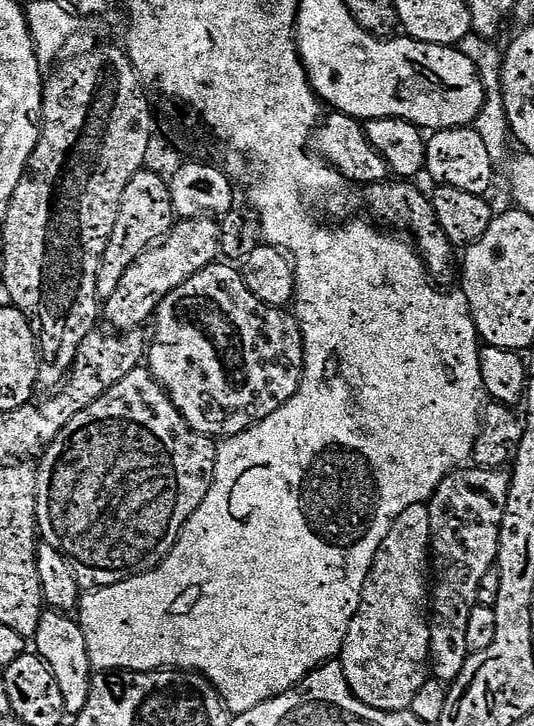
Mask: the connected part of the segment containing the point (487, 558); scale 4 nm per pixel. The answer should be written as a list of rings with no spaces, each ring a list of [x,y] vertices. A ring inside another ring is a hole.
[[[461,467],[446,477],[430,501],[434,568],[440,571],[441,576],[441,580],[434,584],[435,624],[430,668],[435,679],[437,676],[447,682],[459,680],[468,662],[468,623],[472,617],[472,607],[477,603],[476,591],[488,567],[497,563],[502,525],[506,520],[502,506],[509,501],[510,476],[507,471],[472,467]]]

